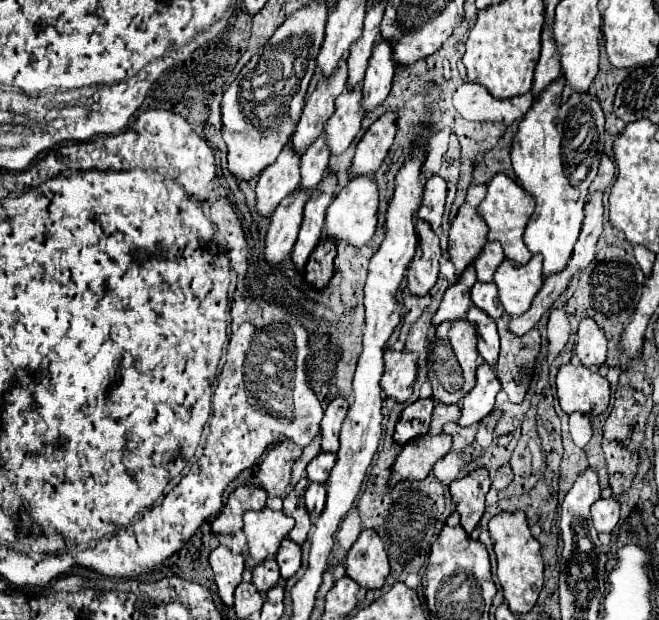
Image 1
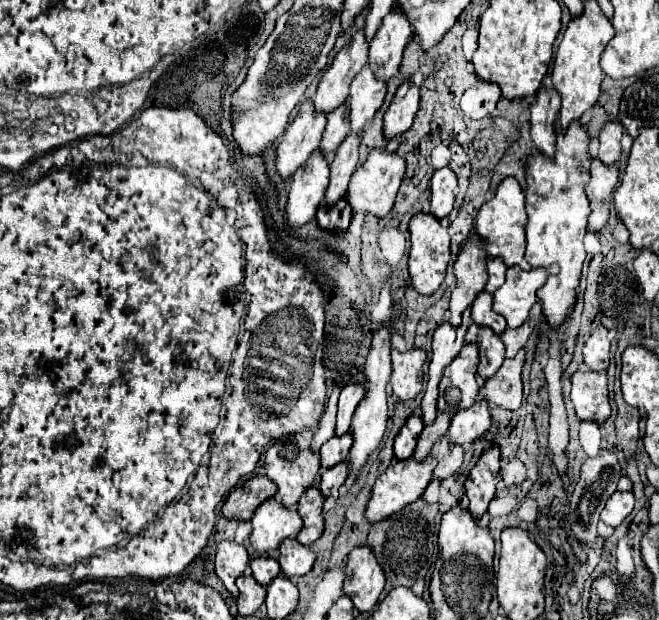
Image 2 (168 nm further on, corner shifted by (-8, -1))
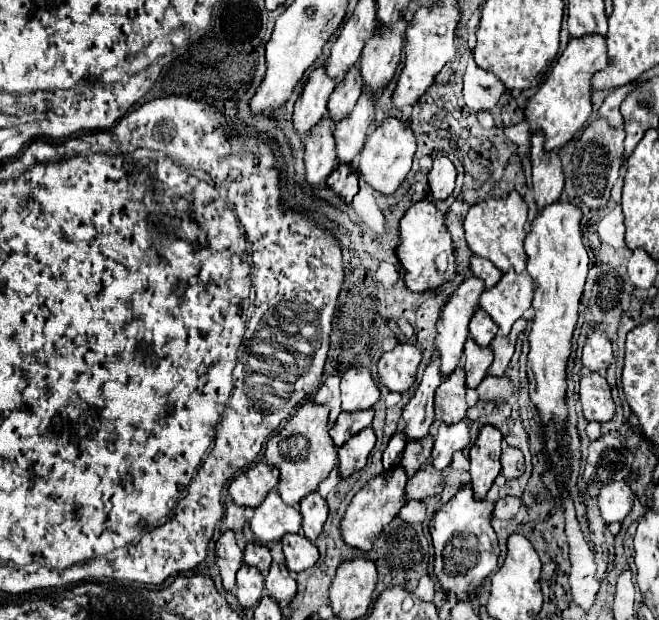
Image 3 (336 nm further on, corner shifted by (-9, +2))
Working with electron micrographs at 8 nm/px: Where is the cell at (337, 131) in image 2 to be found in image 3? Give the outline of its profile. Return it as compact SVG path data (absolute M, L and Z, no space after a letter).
M355 63L351 69L347 69L347 77L345 81L337 83L335 91L329 97L329 117L333 121L343 119L345 115L351 113L351 109L355 107L357 99L361 95L359 89L359 63Z

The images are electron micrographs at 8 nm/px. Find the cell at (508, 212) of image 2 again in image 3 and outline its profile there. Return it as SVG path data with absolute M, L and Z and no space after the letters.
M509 193L505 199L485 199L475 205L471 205L469 213L465 215L465 239L469 249L479 255L489 259L491 263L497 265L503 273L513 267L515 273L525 271L525 249L523 249L523 239L525 239L525 223L527 223L527 205L519 197L519 193Z

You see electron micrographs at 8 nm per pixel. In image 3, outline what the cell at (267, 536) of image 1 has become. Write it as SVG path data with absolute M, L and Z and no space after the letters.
M277 489L269 491L263 503L255 507L255 515L251 519L251 531L263 545L279 541L287 533L299 533L299 529L301 529L299 509L285 505Z

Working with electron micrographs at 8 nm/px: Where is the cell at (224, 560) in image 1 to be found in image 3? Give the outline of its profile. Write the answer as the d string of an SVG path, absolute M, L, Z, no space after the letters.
M225 531L217 543L217 565L221 569L221 579L223 579L223 587L227 591L231 591L235 587L235 573L239 571L239 567L243 565L243 551L237 545L235 533L233 531Z

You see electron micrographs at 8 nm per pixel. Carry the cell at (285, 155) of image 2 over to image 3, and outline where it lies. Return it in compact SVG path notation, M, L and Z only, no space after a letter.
M317 67L311 71L301 97L295 101L295 113L293 113L293 125L301 137L307 137L309 131L327 113L327 101L335 85L337 81L327 77L325 67Z

